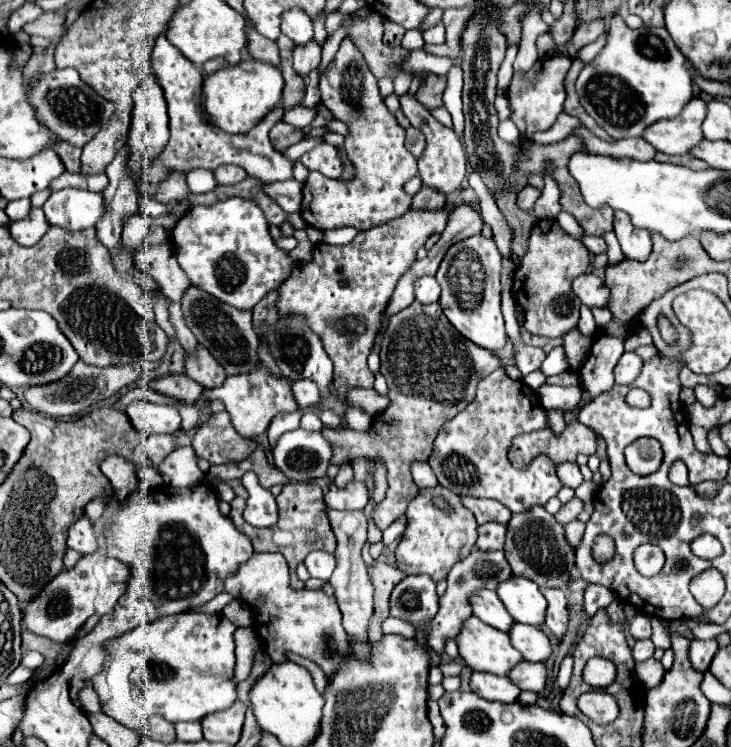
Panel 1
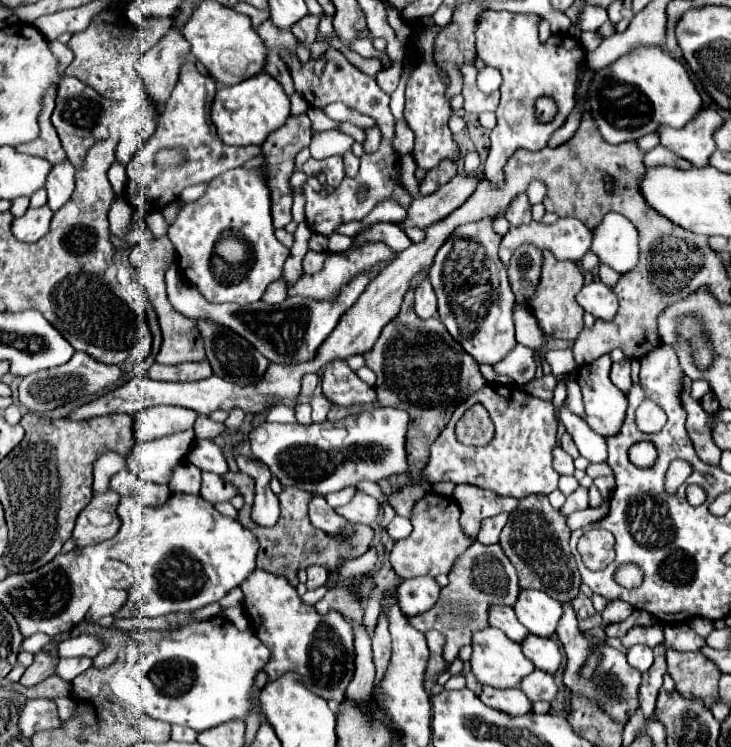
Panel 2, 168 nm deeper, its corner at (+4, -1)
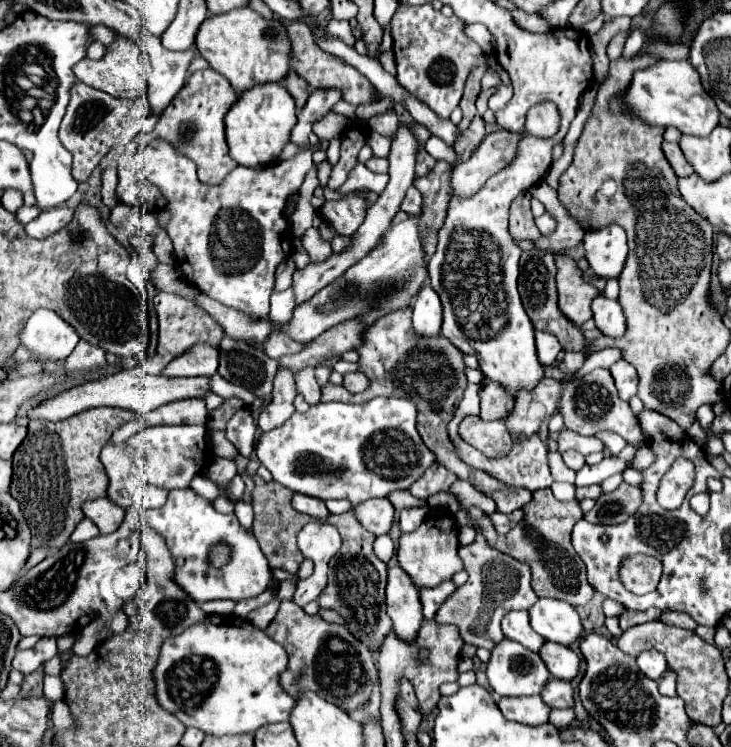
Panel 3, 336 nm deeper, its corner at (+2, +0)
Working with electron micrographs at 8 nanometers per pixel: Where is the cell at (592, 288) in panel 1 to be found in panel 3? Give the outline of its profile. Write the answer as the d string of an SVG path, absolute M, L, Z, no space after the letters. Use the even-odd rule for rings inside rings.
M598 296L592 304L592 310L594 310L596 326L604 336L620 338L626 332L626 318L624 318L624 312L616 300Z

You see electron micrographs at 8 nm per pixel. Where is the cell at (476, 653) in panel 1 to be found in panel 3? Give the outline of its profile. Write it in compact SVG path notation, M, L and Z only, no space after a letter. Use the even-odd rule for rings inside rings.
M508 638L502 640L500 644L496 644L496 648L492 650L492 656L490 656L490 662L488 662L488 668L486 668L486 676L488 676L492 690L500 696L506 696L506 698L540 694L542 688L550 680L550 672L548 672L546 664L542 662L542 658L536 652L530 652L522 644L508 640Z

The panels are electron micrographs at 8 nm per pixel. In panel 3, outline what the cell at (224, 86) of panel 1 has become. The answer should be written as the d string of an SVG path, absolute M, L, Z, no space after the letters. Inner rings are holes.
M274 82L254 86L240 94L238 102L226 114L226 140L230 148L230 156L246 168L264 168L278 160L282 148L290 142L290 132L296 124L296 108L294 98L288 90Z

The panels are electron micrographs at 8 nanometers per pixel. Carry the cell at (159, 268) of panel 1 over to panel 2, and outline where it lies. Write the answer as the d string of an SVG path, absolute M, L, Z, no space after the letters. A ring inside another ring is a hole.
M172 263L168 267L168 273L164 277L166 277L166 291L170 295L170 303L182 315L186 315L190 319L208 319L208 321L220 323L220 325L236 331L238 335L248 339L272 363L300 365L300 363L312 361L316 357L320 345L324 343L324 339L328 339L332 329L338 325L344 311L354 305L354 301L360 297L364 287L382 269L384 269L384 265L378 265L372 269L370 275L356 277L352 283L348 283L340 291L336 301L314 301L314 299L306 299L306 297L288 297L280 305L268 305L264 301L256 301L256 303L244 305L244 307L236 305L236 303L222 303L222 305L208 303L200 295L200 291L184 277L184 273L180 273L180 267L176 263Z

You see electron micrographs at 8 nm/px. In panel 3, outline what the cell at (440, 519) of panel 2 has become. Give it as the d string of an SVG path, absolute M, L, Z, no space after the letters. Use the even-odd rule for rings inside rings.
M434 508L428 518L410 534L402 534L398 548L398 562L408 572L412 582L418 588L434 588L440 582L450 580L456 572L464 568L458 556L458 530L454 526L454 518L444 508Z

